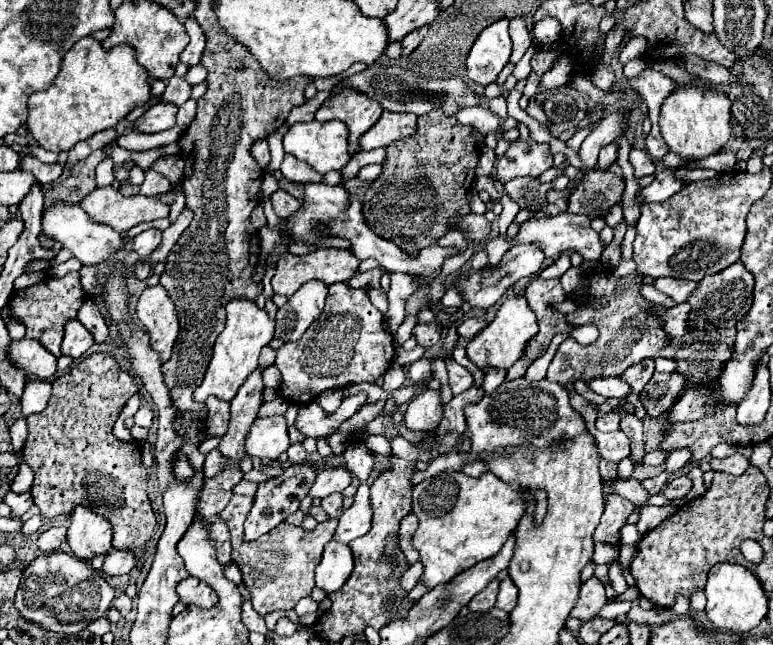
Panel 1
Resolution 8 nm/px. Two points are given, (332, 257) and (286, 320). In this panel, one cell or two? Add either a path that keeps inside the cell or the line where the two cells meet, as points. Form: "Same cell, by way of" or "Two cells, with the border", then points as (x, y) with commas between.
Two cells, with the border (288, 297), (291, 297), (303, 284), (310, 281), (319, 281), (328, 287)

